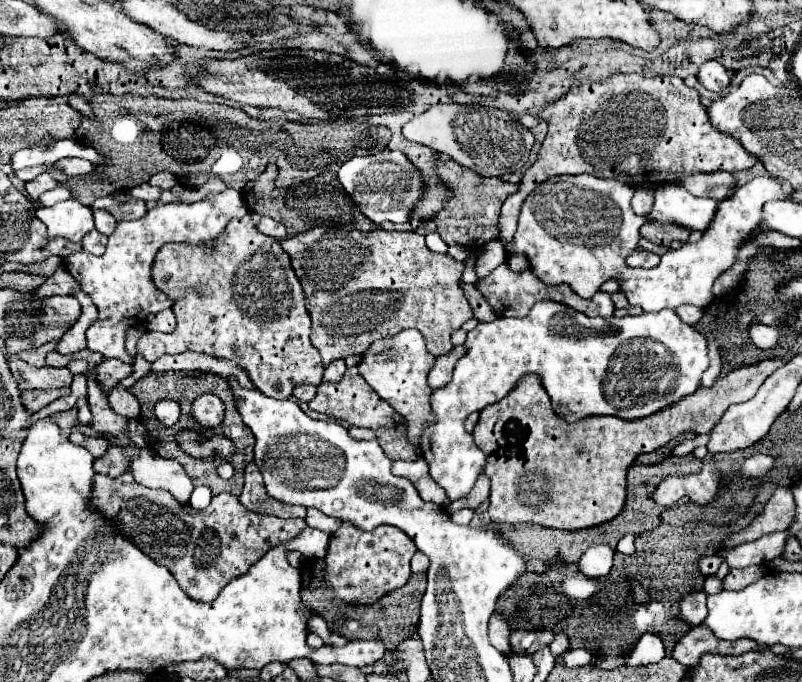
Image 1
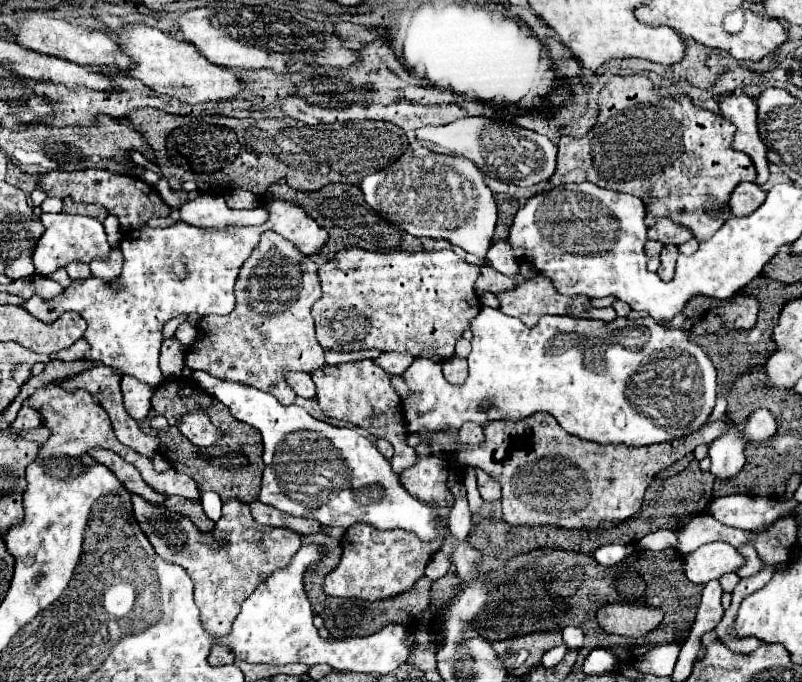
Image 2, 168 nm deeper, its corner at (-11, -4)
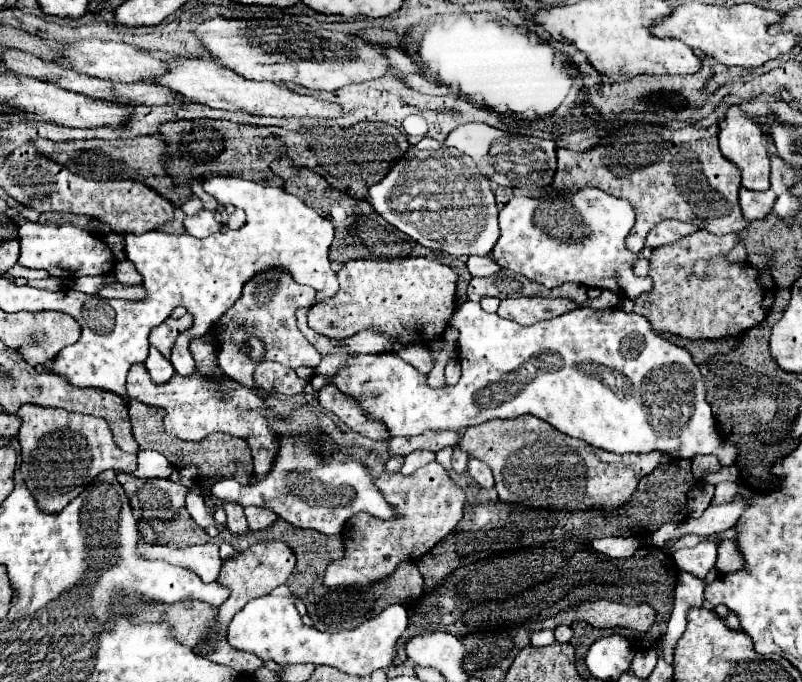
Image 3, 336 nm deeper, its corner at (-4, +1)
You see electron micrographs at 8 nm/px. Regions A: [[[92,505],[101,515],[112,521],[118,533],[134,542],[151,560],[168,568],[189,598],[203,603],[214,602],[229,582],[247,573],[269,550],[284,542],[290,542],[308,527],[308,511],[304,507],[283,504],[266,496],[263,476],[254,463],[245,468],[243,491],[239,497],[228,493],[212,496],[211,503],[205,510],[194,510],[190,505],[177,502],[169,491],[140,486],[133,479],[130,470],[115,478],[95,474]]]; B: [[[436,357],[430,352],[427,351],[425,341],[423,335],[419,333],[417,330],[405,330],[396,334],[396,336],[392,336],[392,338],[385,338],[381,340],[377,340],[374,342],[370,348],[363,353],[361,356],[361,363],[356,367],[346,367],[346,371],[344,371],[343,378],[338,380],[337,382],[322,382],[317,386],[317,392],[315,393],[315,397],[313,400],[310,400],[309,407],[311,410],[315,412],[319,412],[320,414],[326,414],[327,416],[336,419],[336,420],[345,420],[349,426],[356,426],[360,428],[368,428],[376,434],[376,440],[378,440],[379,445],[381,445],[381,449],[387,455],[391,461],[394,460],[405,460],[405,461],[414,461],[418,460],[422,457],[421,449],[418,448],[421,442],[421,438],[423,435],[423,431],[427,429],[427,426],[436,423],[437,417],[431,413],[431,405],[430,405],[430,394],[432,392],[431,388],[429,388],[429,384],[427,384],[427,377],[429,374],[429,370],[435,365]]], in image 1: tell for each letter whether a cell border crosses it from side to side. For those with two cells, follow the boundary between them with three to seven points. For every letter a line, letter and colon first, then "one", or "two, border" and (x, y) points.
A: two, border (239, 497), (237, 500), (252, 511), (282, 518), (300, 517), (305, 519)
B: two, border (356, 367), (362, 378), (403, 418), (406, 439), (417, 447)

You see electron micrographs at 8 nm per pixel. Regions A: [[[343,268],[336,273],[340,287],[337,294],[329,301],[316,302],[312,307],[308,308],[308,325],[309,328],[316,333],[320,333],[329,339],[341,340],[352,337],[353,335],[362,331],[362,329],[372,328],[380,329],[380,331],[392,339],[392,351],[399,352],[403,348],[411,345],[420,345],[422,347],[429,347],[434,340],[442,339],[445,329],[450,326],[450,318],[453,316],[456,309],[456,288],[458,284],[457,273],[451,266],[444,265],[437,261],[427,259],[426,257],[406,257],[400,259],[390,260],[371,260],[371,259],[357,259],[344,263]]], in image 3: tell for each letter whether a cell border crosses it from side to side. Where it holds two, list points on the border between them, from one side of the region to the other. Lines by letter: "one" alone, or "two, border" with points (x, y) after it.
A: one

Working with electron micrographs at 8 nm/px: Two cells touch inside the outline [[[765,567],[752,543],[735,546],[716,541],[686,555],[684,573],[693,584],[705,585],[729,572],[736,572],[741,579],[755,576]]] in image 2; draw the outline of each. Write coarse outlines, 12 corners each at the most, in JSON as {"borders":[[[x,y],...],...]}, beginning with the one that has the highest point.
{"borders":[[[710,542],[685,556],[684,573],[705,585],[738,571],[737,546]],[[752,543],[737,546],[746,557],[736,574],[740,578],[755,576],[766,567]]]}

